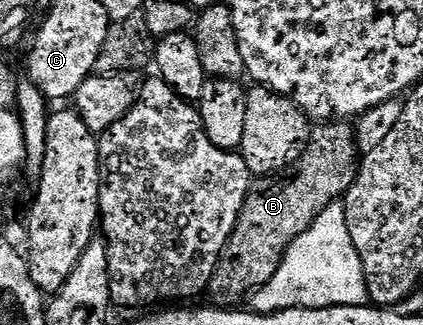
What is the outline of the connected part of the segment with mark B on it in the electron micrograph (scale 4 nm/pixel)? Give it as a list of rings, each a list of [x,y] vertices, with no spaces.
[[[338,119],[328,123],[321,123],[312,130],[309,146],[299,155],[297,161],[293,161],[286,169],[274,173],[268,177],[257,177],[249,186],[249,194],[239,211],[239,219],[223,247],[221,257],[217,260],[217,266],[213,268],[213,274],[209,280],[207,290],[208,304],[223,309],[233,309],[245,293],[252,295],[267,284],[275,275],[286,250],[303,231],[311,227],[311,223],[319,214],[331,204],[340,202],[349,189],[359,164],[359,150],[355,144],[355,129],[352,124]]]

